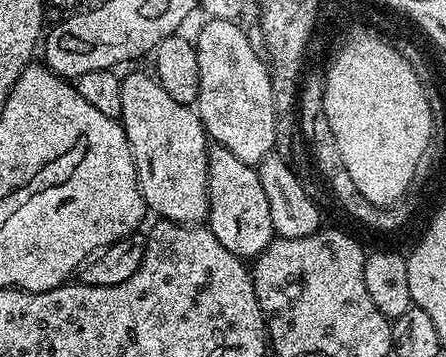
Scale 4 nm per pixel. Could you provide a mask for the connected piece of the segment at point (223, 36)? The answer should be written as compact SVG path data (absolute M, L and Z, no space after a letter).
M209 19L195 36L199 65L199 91L195 112L210 142L232 151L254 167L274 152L275 103L273 78L237 21Z

